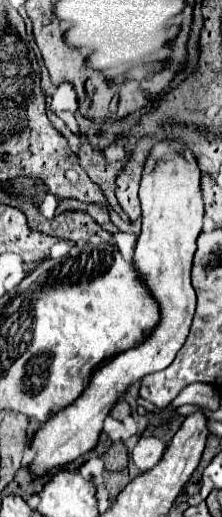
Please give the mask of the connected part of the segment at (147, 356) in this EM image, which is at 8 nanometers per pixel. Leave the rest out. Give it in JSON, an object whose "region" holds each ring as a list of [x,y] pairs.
{"region":[[[180,140],[156,142],[148,154],[140,182],[142,232],[138,236],[134,260],[140,278],[158,300],[160,324],[154,328],[144,344],[114,356],[104,368],[96,370],[92,382],[84,388],[84,392],[36,432],[34,446],[30,446],[36,454],[30,464],[30,472],[34,476],[42,476],[48,470],[64,466],[90,452],[98,442],[104,418],[108,416],[116,400],[124,396],[126,388],[150,372],[168,368],[176,358],[180,346],[184,346],[186,342],[196,308],[196,292],[190,284],[190,266],[196,252],[196,238],[202,230],[204,202],[196,156],[192,150],[184,150],[180,146],[184,146]]]}

